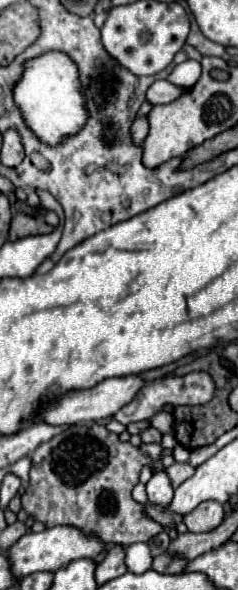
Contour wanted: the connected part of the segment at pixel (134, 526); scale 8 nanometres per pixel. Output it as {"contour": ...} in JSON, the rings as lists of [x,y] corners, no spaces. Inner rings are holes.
{"contour":[[[73,425],[39,445],[31,459],[31,479],[21,503],[23,511],[45,527],[71,525],[87,537],[95,535],[105,543],[119,543],[123,547],[149,541],[163,531],[145,513],[145,507],[131,497],[133,487],[139,483],[139,471],[151,463],[151,457],[143,455],[131,443],[121,443],[103,425]]]}

